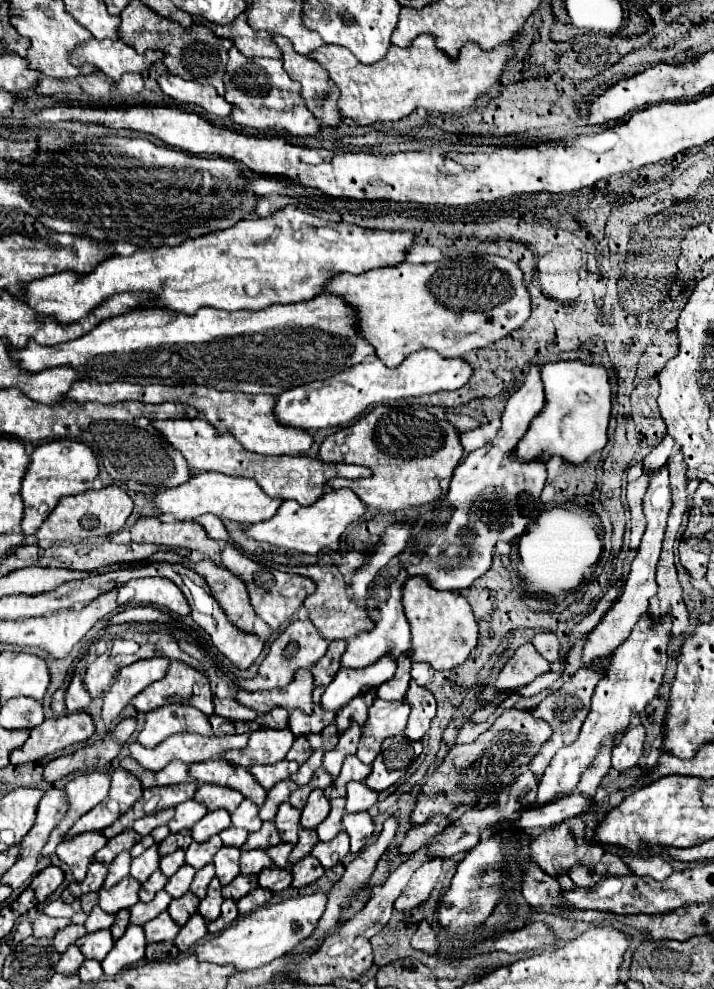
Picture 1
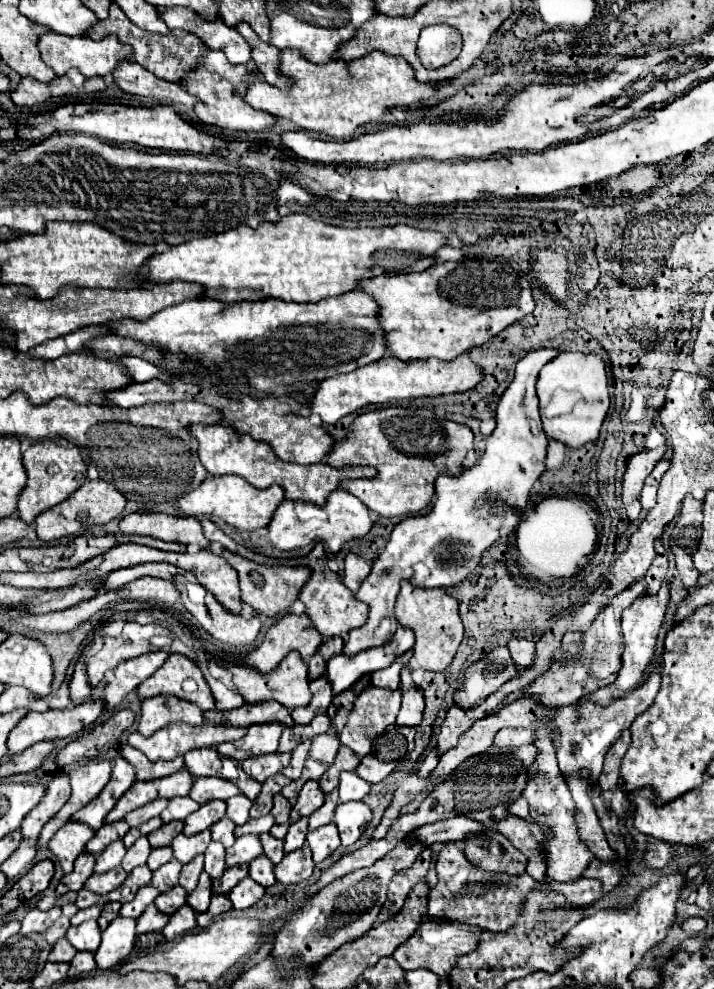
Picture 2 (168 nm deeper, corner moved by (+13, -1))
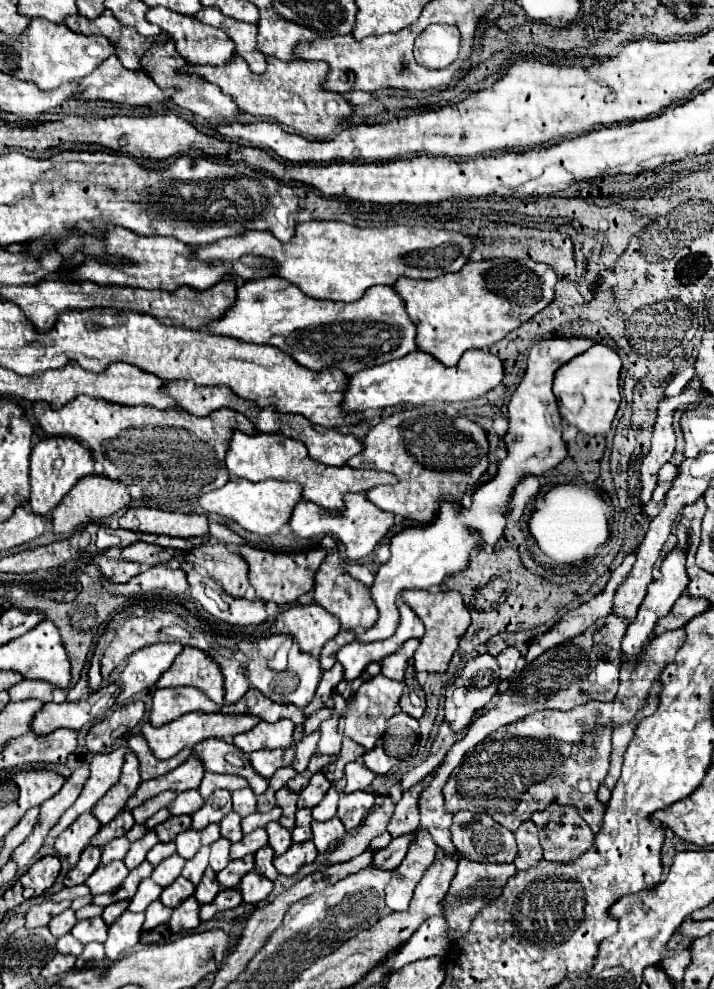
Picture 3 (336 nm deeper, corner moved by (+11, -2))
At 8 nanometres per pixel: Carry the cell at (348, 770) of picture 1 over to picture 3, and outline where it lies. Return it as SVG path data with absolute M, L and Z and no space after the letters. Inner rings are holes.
M344 739L342 751L340 751L340 755L338 755L336 763L334 763L334 767L336 767L336 771L338 771L336 775L342 777L346 763L350 763L350 761L360 761L362 755L364 755L364 749L362 749L358 743L354 743L352 739Z

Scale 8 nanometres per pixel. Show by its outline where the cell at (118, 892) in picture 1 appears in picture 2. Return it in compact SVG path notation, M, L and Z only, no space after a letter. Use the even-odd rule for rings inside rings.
M116 866L110 872L104 872L104 874L92 874L86 880L84 888L94 892L94 894L108 894L108 892L116 890L126 880L126 876L128 874L122 870L122 866Z

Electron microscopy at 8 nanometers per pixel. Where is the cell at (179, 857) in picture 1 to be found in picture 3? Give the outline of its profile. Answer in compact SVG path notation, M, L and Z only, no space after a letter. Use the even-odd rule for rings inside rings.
M158 843L154 849L150 849L150 853L148 853L146 859L152 865L158 865L158 863L162 863L164 859L168 859L174 853L176 853L176 845L174 843Z

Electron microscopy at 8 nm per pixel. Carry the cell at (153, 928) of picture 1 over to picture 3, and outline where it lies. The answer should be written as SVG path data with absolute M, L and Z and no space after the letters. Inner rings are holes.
M154 901L150 903L150 907L146 909L146 921L144 921L144 931L150 931L158 925L164 925L170 921L170 915L172 915L172 909L162 905L162 901Z

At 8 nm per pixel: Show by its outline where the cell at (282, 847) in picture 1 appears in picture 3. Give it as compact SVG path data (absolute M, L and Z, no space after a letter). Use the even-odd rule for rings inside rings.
M268 823L266 831L268 831L268 837L270 837L270 847L274 849L276 855L282 855L292 845L290 831L286 831L284 827L280 827L278 823Z

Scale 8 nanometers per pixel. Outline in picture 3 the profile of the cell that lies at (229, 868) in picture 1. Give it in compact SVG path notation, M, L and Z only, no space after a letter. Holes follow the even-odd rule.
M220 837L216 843L210 845L210 849L212 849L212 853L210 853L210 867L216 873L220 873L228 865L228 861L230 861L230 841Z

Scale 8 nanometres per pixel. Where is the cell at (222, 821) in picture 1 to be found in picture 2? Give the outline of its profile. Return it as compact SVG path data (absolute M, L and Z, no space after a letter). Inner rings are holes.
M212 800L204 806L200 806L196 812L192 812L186 820L184 820L184 834L186 836L192 836L192 834L198 834L206 828L210 828L214 822L218 822L220 818L224 818L226 814L226 802L224 800Z

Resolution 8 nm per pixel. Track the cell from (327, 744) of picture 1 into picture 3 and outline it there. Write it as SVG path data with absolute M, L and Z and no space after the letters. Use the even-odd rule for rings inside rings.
M322 709L322 711L316 711L314 715L310 715L306 721L304 721L304 735L310 735L314 733L322 721L330 719L332 717L332 711L330 709Z

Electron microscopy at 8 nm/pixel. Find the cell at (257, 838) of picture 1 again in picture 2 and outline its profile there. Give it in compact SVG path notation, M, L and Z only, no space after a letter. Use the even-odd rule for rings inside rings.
M268 814L264 818L250 818L244 826L238 826L236 828L236 836L244 836L244 834L264 834L264 832L270 832L272 824L274 824L272 814Z

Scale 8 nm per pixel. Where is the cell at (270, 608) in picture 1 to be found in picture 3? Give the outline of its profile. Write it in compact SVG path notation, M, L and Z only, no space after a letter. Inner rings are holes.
M240 545L240 557L248 563L248 579L250 585L256 589L256 599L268 603L274 601L276 605L290 605L308 591L314 589L314 573L318 571L326 551L314 549L306 553L278 553L268 549L258 549L250 545Z

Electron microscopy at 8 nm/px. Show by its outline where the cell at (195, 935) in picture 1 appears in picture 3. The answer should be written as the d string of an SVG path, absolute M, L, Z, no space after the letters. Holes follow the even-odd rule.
M194 897L186 899L184 903L180 903L180 905L174 909L174 913L172 913L170 931L172 931L172 933L182 933L182 931L196 929L196 927L200 925L198 911L200 911L200 903L198 903Z

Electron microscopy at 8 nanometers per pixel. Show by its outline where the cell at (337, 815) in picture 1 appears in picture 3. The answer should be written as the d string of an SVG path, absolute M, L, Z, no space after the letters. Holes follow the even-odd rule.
M344 779L332 783L332 787L330 787L328 793L326 793L326 797L312 809L314 821L328 821L328 819L332 819L332 817L336 815L338 799L340 799L340 795L342 795L342 791L344 791L344 785L346 785Z

